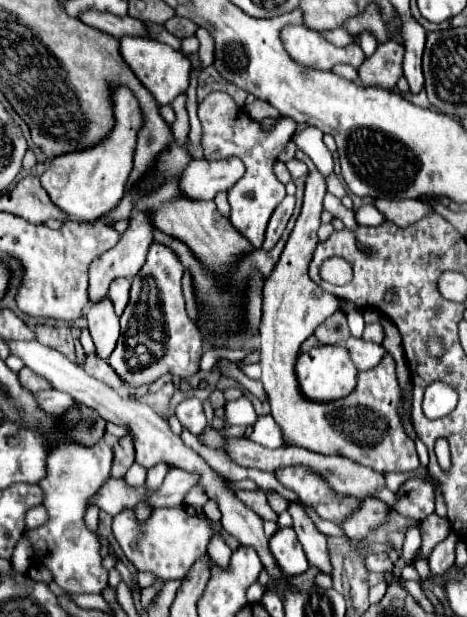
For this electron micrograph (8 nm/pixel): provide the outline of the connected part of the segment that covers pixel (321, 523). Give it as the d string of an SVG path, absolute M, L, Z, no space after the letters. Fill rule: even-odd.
M306 506L303 507L308 516L312 518L312 521L314 522L316 528L320 530L320 532L327 536L340 536L345 539L349 539L338 525L320 518L311 508L306 508Z

